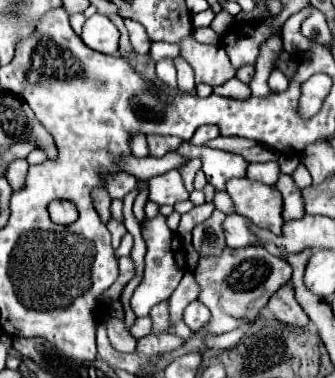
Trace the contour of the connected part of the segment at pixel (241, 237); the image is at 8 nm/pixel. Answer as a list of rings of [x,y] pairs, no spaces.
[[[227,215],[223,221],[223,231],[225,231],[225,241],[229,247],[247,247],[257,243],[255,235],[249,231],[245,217],[241,215]]]

